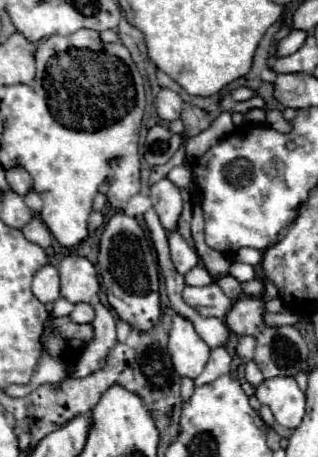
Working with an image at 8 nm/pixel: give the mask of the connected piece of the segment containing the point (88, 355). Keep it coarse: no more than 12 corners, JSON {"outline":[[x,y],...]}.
{"outline":[[94,304],[94,336],[80,352],[72,374],[102,370],[116,344],[110,310]]}

